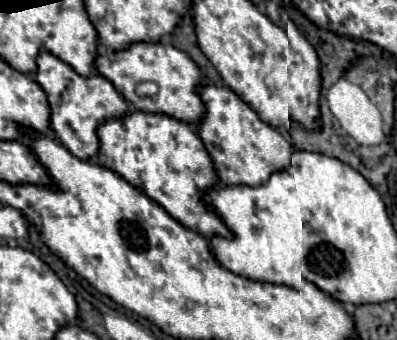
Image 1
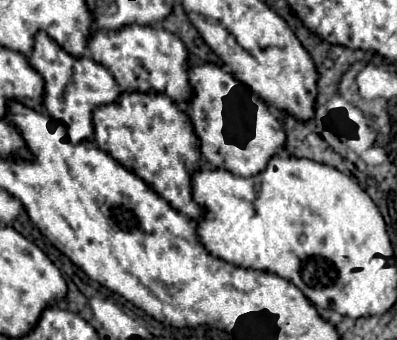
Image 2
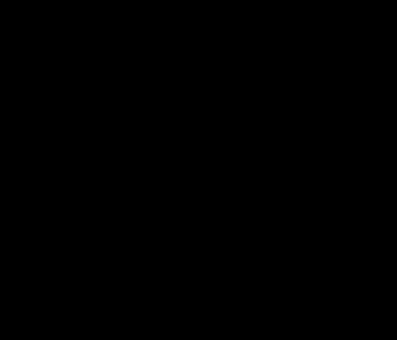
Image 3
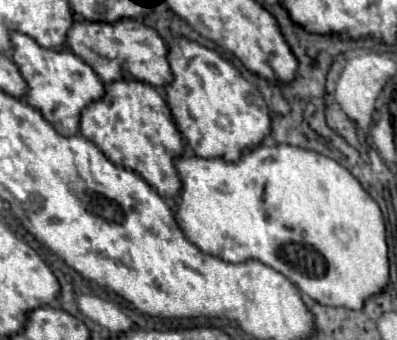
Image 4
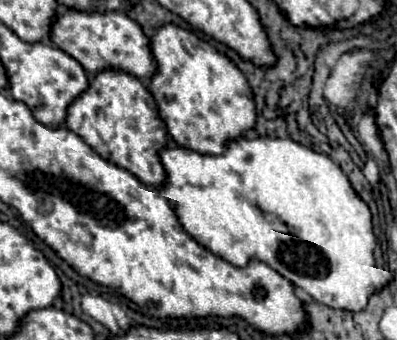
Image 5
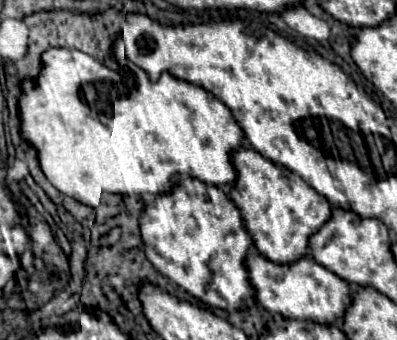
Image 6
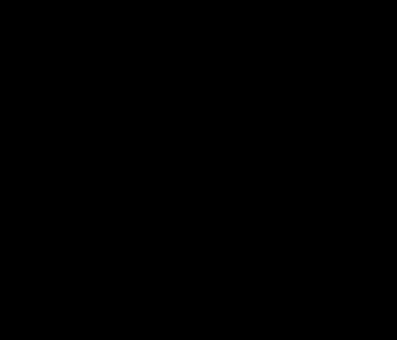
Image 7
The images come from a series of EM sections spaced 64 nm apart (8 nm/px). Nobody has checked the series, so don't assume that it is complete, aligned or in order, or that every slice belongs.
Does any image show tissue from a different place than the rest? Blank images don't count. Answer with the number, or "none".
none

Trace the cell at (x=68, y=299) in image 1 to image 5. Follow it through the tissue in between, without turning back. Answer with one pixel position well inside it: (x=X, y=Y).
(x=12, y=279)

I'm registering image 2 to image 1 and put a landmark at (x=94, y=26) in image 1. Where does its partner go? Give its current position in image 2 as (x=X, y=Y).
(x=97, y=13)

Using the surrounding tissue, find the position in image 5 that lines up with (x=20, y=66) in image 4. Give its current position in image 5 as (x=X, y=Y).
(x=11, y=62)

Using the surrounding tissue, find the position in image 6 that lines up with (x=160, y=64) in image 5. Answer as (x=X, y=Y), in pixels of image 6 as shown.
(x=231, y=262)

